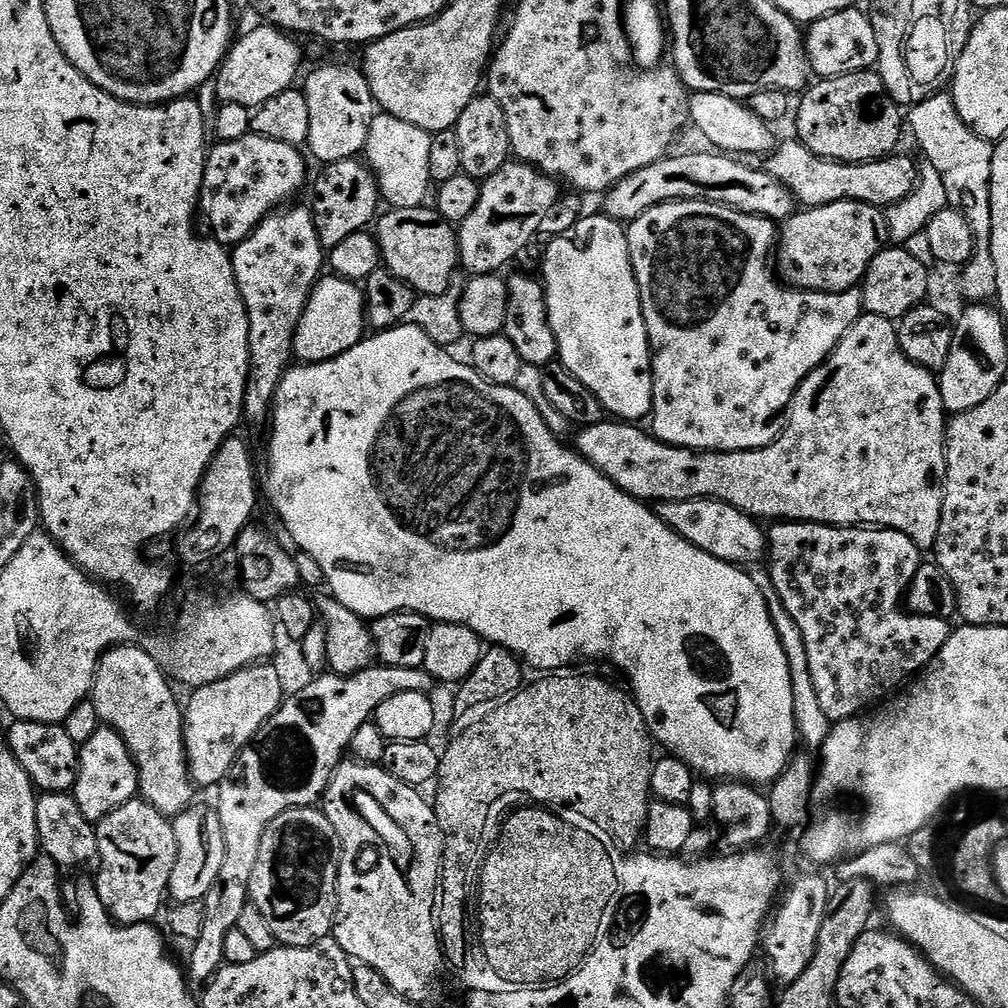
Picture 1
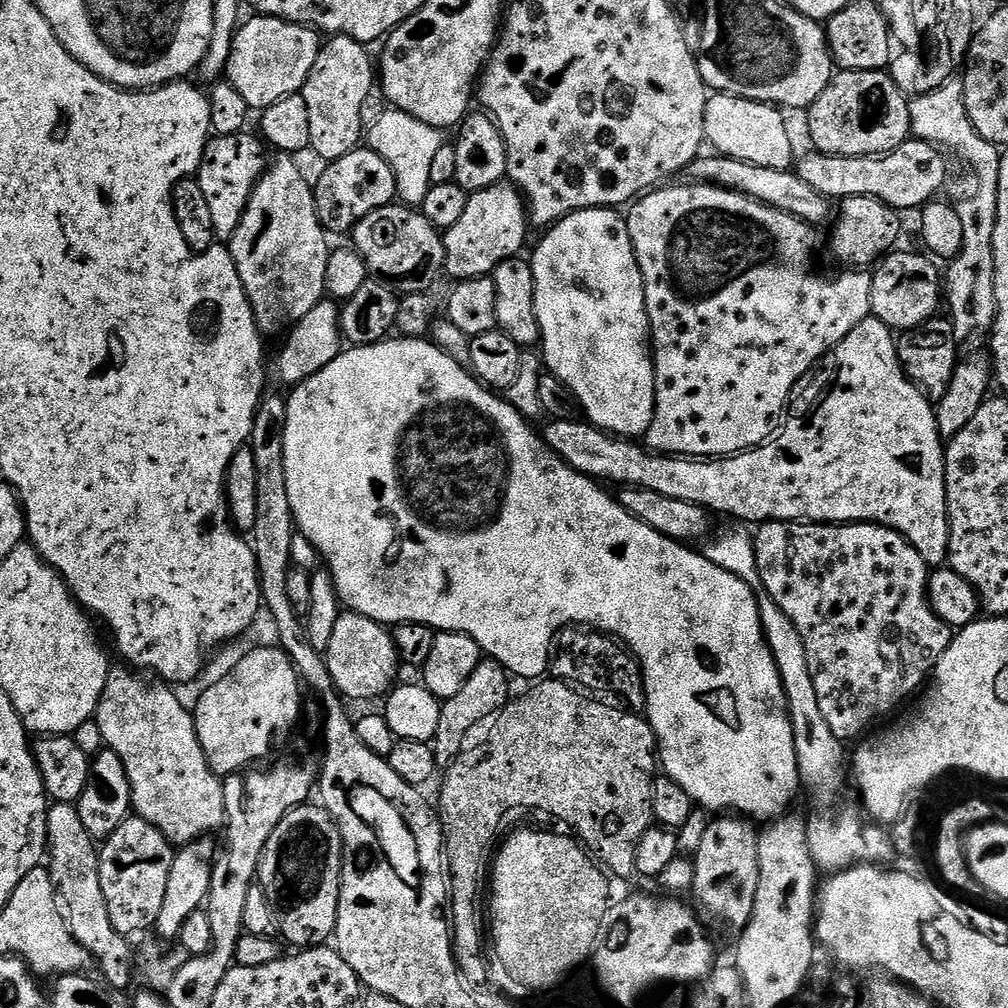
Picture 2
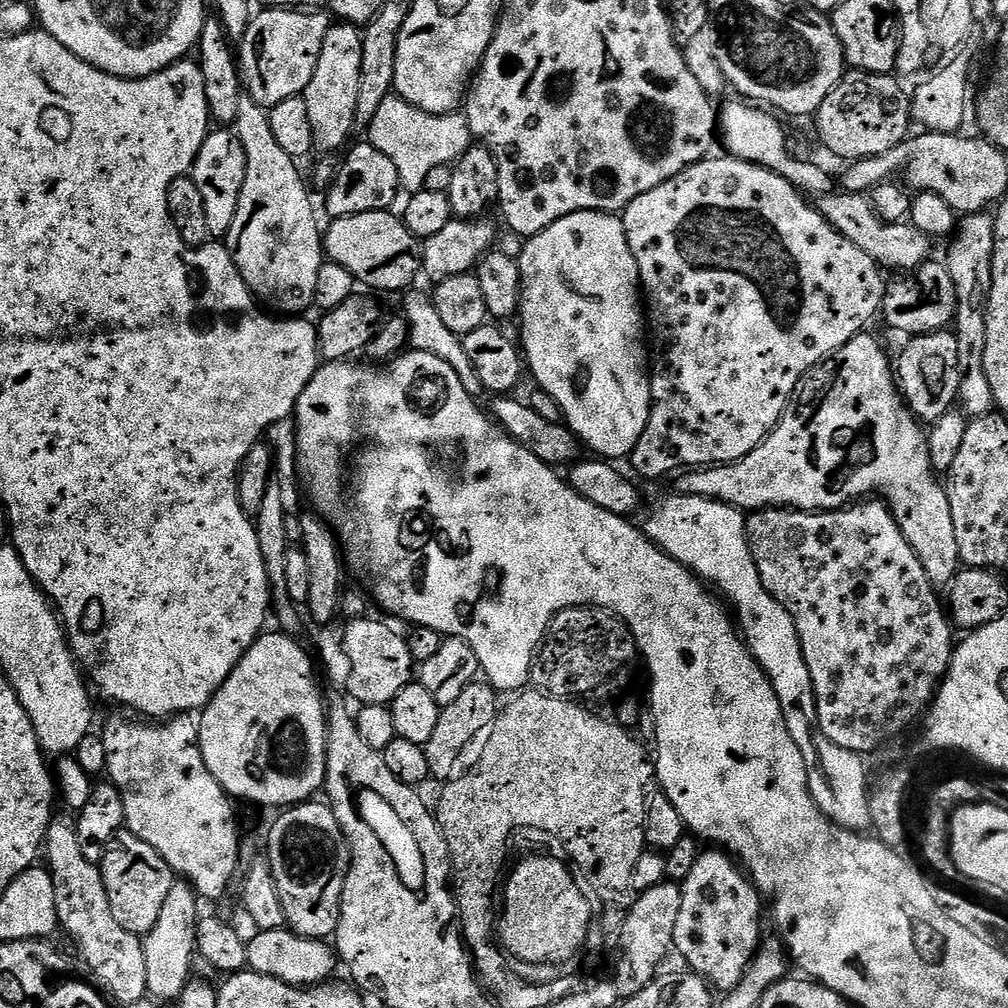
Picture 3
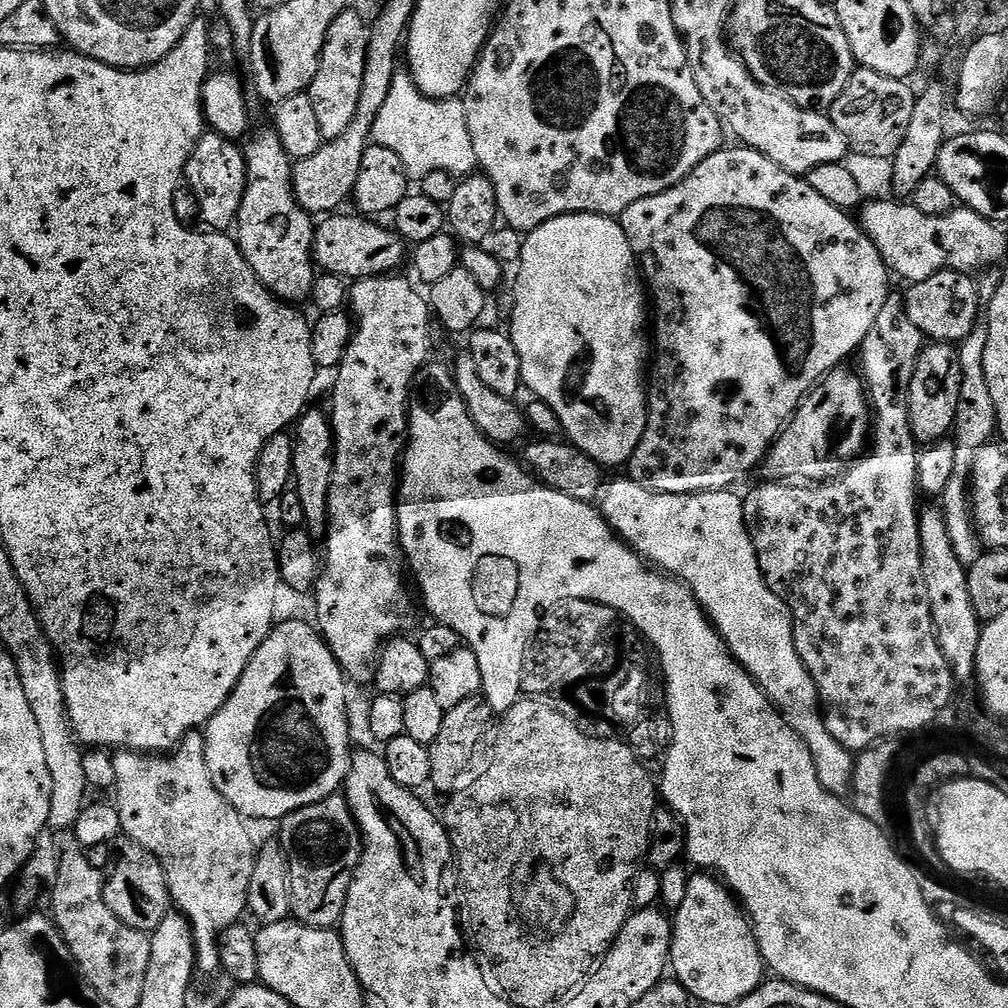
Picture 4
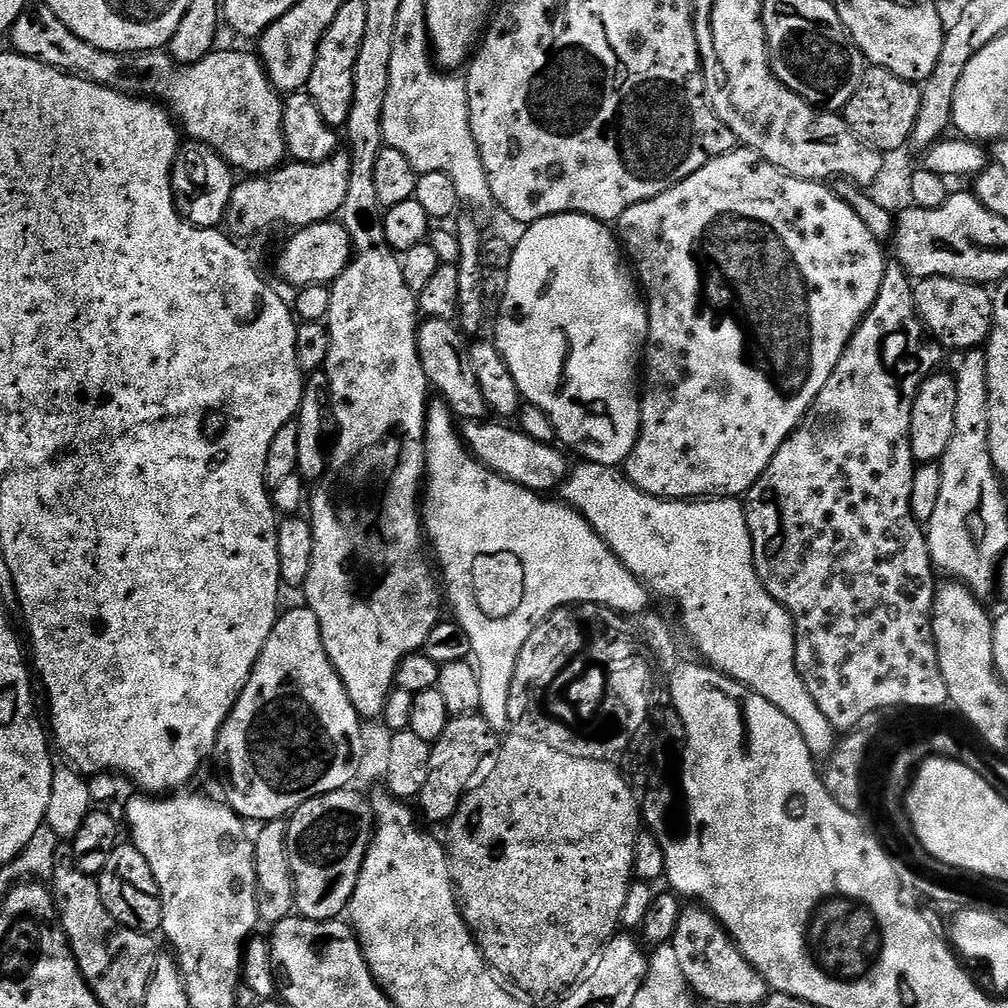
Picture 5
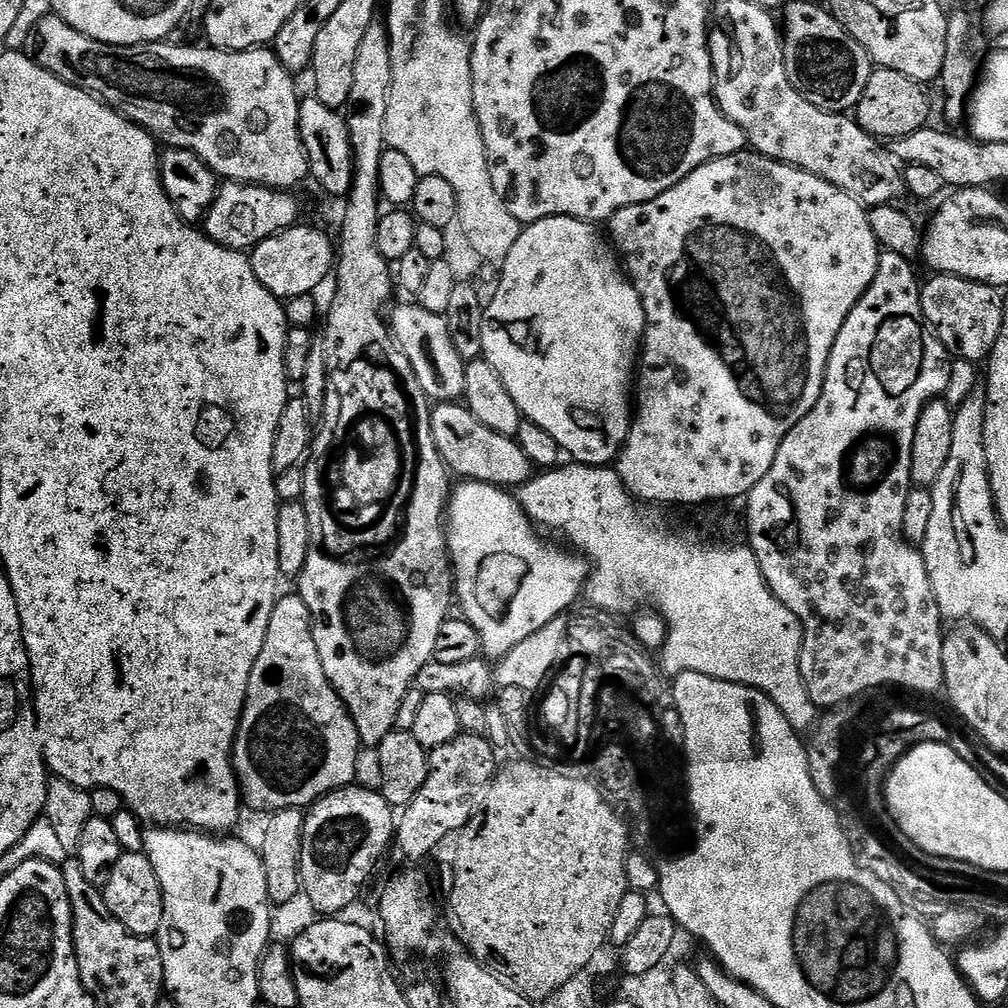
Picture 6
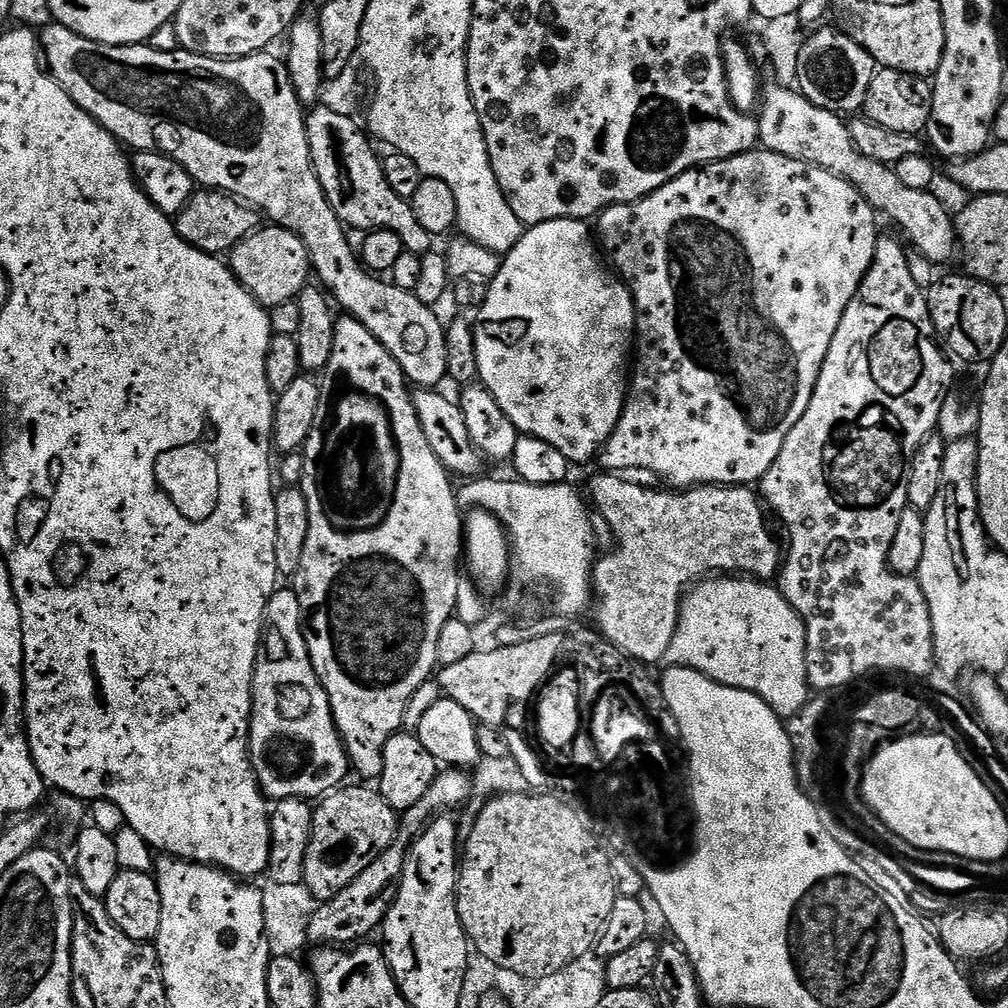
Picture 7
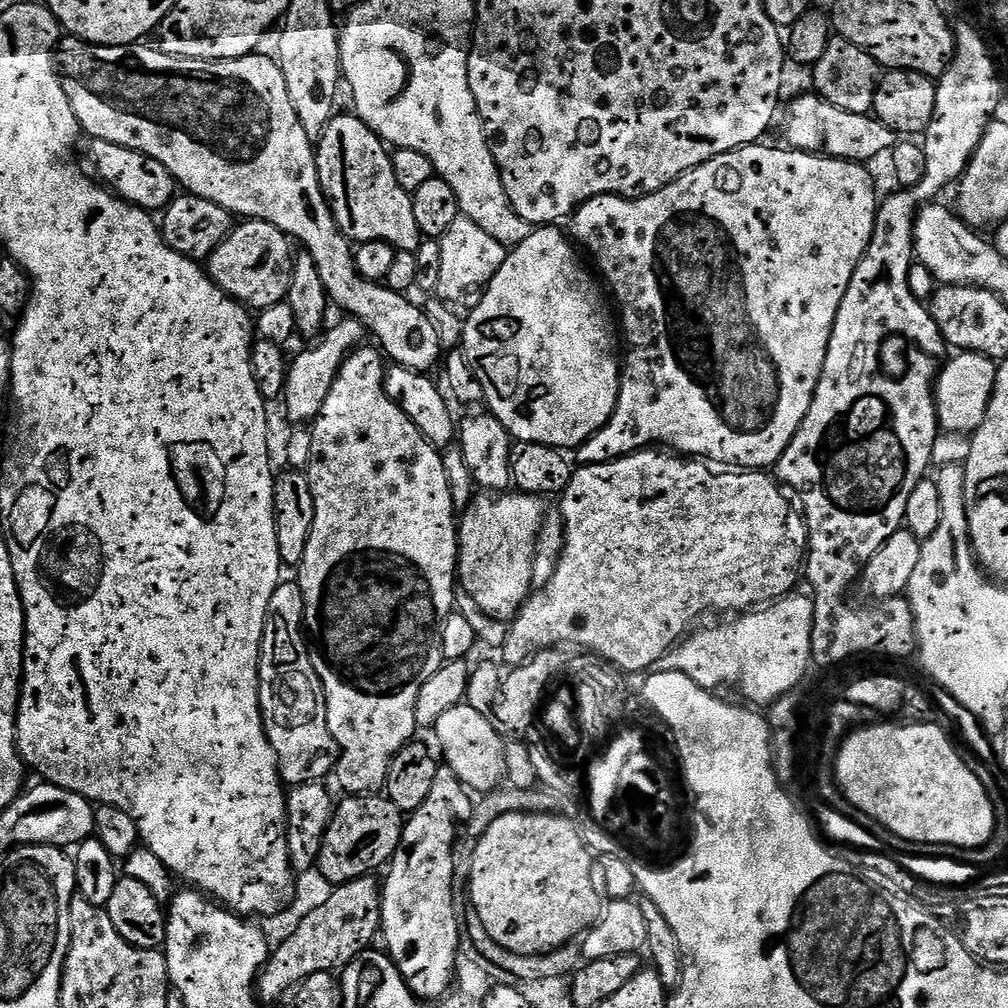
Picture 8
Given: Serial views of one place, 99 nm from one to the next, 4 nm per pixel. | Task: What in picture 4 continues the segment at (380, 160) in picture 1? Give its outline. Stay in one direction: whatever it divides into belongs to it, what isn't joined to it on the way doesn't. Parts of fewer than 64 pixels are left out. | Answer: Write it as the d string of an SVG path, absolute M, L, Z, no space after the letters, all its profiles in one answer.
M397 70L394 82L390 85L390 94L382 111L372 127L372 140L378 146L386 146L386 150L394 150L398 158L402 158L402 166L406 166L409 177L423 178L431 172L449 172L451 176L463 178L477 171L478 165L474 154L474 142L470 142L470 130L466 126L466 110L460 98L451 100L431 100L424 96L407 71Z

